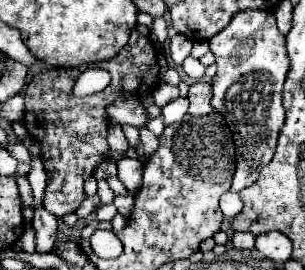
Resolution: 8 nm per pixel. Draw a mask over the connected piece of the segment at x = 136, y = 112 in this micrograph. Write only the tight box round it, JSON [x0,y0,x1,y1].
[107,94,149,128]

